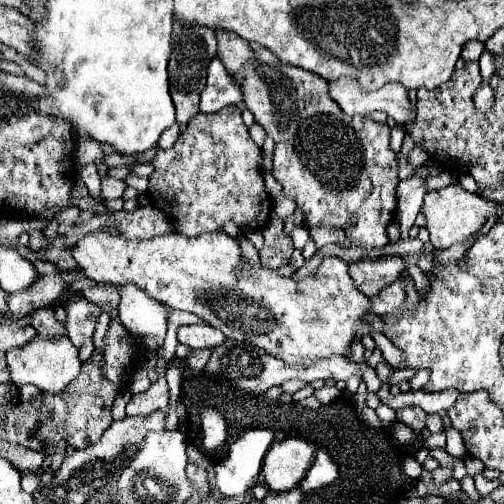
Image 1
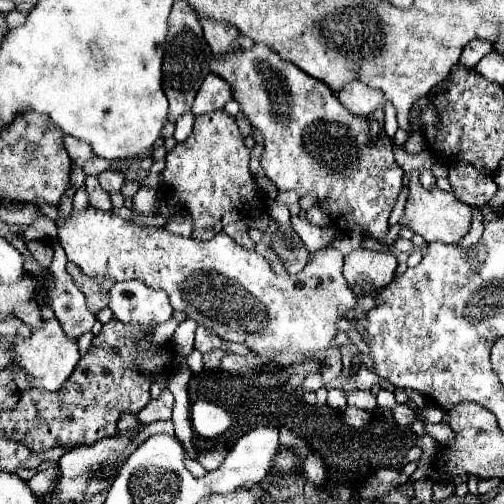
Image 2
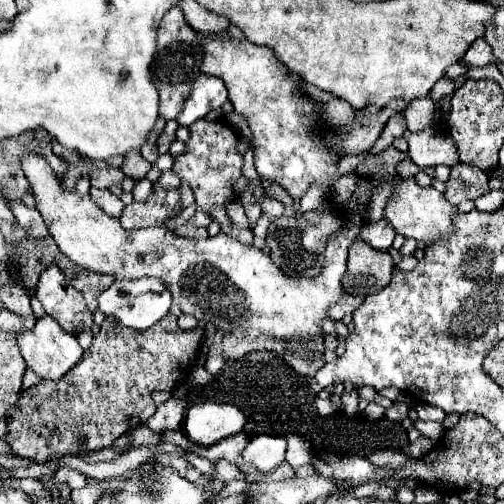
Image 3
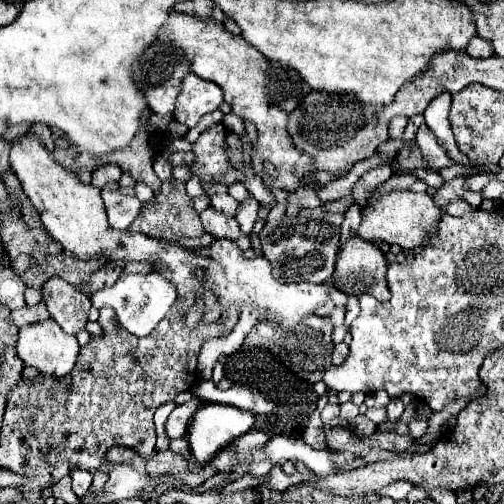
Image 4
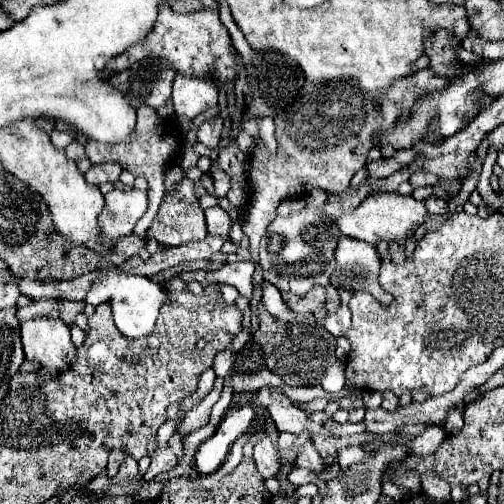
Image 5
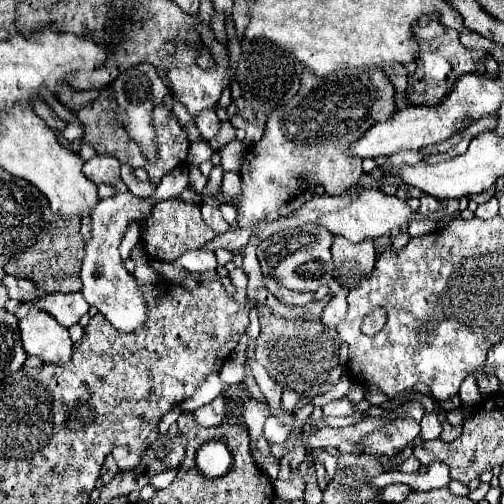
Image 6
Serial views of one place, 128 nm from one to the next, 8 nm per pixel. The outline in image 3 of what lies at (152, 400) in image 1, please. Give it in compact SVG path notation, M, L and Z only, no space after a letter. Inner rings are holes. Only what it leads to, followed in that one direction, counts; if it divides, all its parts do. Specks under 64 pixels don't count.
M170 398L168 402L164 402L156 408L156 414L152 416L152 420L148 420L146 426L160 434L168 432L168 430L180 430L186 408L188 408L186 402L178 402L176 398Z

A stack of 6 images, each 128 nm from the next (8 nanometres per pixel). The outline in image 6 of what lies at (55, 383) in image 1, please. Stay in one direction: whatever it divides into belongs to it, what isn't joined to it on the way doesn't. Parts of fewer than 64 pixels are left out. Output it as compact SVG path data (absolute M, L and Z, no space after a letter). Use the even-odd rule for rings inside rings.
M30 310L20 322L20 336L26 354L40 356L44 362L50 364L64 364L70 360L72 354L72 340L68 330L56 322L44 310Z

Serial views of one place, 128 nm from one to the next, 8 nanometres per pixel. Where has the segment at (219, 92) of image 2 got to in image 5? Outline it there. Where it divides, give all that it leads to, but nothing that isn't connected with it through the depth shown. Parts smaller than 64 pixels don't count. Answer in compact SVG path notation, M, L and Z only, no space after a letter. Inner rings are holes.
M176 74L172 102L178 116L196 118L218 102L218 88L208 76Z

